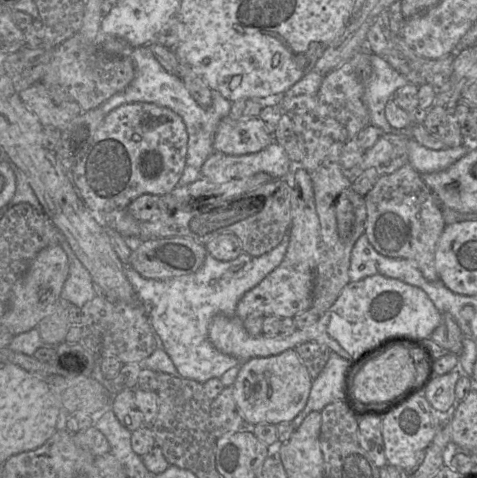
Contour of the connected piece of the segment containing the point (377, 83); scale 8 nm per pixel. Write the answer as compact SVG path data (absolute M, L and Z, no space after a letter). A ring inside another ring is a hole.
M375 53L369 54L371 76L366 87L363 101L368 109L370 123L383 133L405 133L393 128L385 117L385 106L394 93L409 82L407 78L396 71L387 61Z

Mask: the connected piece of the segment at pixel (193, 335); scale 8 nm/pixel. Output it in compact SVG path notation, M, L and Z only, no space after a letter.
M287 234L278 246L261 256L253 257L243 252L228 261L217 260L207 253L203 265L195 273L165 280L144 278L130 265L125 265L124 273L128 281L160 337L164 351L183 378L203 384L211 378L220 378L234 366L240 366L238 359L223 354L213 346L209 339L209 324L217 315L235 315L243 295L281 264L288 244Z

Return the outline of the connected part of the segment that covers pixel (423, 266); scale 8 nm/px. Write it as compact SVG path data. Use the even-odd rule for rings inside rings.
M410 163L397 171L380 175L365 197L367 218L364 235L383 256L407 259L418 267L428 281L438 281L435 269L436 245L446 227L440 202Z

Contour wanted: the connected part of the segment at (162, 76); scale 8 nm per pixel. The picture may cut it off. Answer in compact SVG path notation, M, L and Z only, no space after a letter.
M146 46L132 48L130 56L133 60L135 75L131 83L120 93L105 101L99 108L108 114L119 106L134 102L154 103L167 107L177 113L182 119L188 134L188 150L184 171L178 186L195 182L201 177L201 168L207 158L214 152L213 140L220 121L227 117L231 103L216 90L212 91L212 103L209 107L200 106L192 97L183 81L166 71Z

